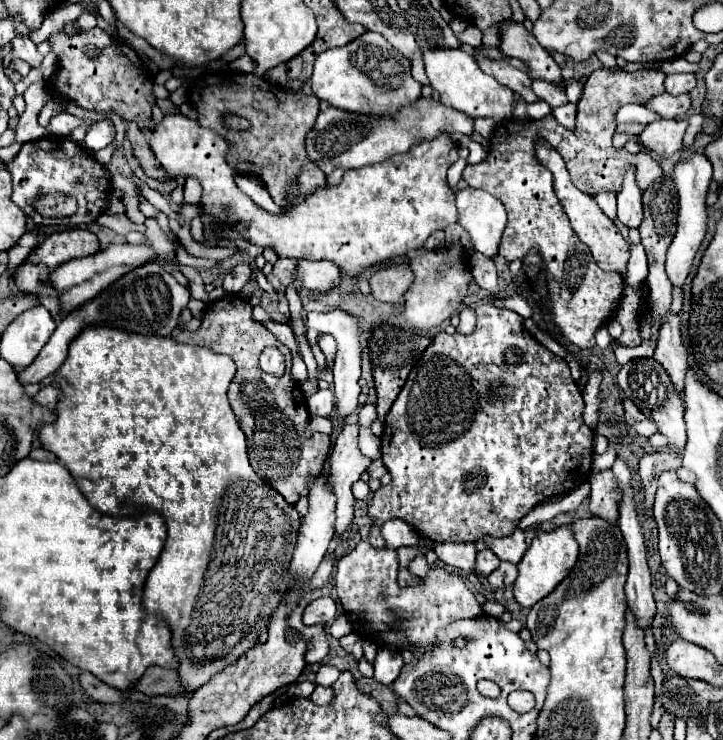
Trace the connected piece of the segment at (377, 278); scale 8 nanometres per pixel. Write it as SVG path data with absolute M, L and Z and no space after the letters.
M405 263L379 269L369 279L373 297L387 303L397 303L403 297L403 293L411 287L411 283L413 283L413 273Z

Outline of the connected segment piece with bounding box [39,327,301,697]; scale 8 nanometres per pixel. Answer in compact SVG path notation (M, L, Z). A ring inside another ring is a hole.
M83 329L81 335L69 345L69 357L61 365L61 369L55 373L55 385L61 387L63 397L57 403L57 421L45 423L39 429L39 441L43 449L51 451L57 455L57 459L71 471L71 475L77 479L81 491L89 499L89 503L107 515L125 515L133 517L143 511L155 511L165 519L167 525L167 541L165 549L155 563L155 567L149 571L145 587L143 587L143 609L151 615L159 615L169 631L171 631L171 645L173 651L179 659L177 673L179 681L183 687L185 697L191 697L201 685L209 683L209 679L221 669L237 663L241 655L245 655L255 643L259 641L259 635L263 629L267 629L273 611L279 607L287 585L291 581L291 557L293 549L297 545L299 537L299 525L301 517L295 511L293 505L289 505L283 495L279 495L275 489L271 489L249 465L247 459L247 443L241 427L237 425L237 419L229 407L227 401L227 387L235 375L235 363L231 357L217 355L205 347L193 347L193 345L183 345L175 343L171 337L145 337L145 335L135 335L135 333L125 333L119 329Z

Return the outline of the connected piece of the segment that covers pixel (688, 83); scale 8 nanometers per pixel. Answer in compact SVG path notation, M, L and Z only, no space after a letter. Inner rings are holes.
M667 75L665 91L671 95L689 93L695 87L695 75Z

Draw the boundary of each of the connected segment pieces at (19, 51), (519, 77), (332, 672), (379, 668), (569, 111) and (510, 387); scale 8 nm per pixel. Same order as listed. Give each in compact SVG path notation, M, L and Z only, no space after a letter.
M15 17L15 23L17 23L17 39L13 39L13 43L11 43L13 47L11 47L9 55L5 57L5 63L9 63L13 57L19 57L25 63L29 63L33 69L39 69L43 63L43 55L37 51L37 45L27 37L29 29L25 27L25 23L17 17Z
M475 51L475 57L477 57L479 67L481 67L487 75L495 77L501 85L505 85L505 87L513 89L515 93L519 93L527 103L539 101L539 97L537 97L537 95L533 93L533 89L531 89L531 79L529 79L529 75L527 75L525 71L509 65L507 61L491 61L491 59L483 57L479 51Z
M323 665L319 671L317 671L317 685L323 685L323 687L329 687L329 685L333 685L335 681L337 681L337 677L339 677L339 669L335 669L335 667L331 667L331 665Z
M379 649L373 667L375 667L373 675L375 681L379 681L381 685L393 685L393 681L399 677L403 669L401 653L393 653L391 649Z
M569 103L569 105L565 105L565 107L557 107L555 111L553 111L553 115L555 115L555 119L557 119L557 123L561 123L563 127L567 127L567 129L575 129L575 107Z
M481 303L475 307L477 313L477 325L475 331L469 335L447 335L445 331L437 333L431 341L431 345L425 349L421 359L415 363L411 369L399 397L395 399L387 421L385 421L385 431L381 435L381 455L383 463L391 475L391 489L379 487L373 493L373 499L369 503L369 515L375 519L369 543L375 547L385 547L381 535L379 535L379 525L387 519L403 519L411 527L415 527L419 533L423 533L427 539L435 543L443 541L479 541L485 535L491 537L505 537L513 533L513 529L519 525L519 521L539 503L543 503L549 497L555 495L565 495L567 491L579 487L585 483L589 471L591 471L591 453L593 453L593 431L581 419L583 413L583 397L577 387L577 383L571 377L571 369L565 359L553 355L549 349L539 345L535 338L523 329L521 317L515 311L507 311L501 307L495 307L491 303Z

